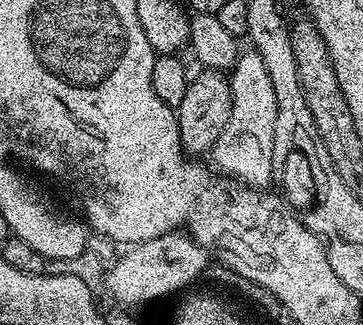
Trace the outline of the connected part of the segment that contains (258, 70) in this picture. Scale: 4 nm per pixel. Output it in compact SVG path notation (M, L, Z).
M247 50L235 61L235 67L230 69L231 93L233 94L233 110L229 110L229 122L225 130L221 130L221 138L211 148L210 159L215 159L214 167L224 177L234 178L252 188L260 190L268 187L271 175L277 172L273 162L273 126L277 122L277 97L273 94L273 82L269 82L269 70L265 70L265 62L253 50Z

